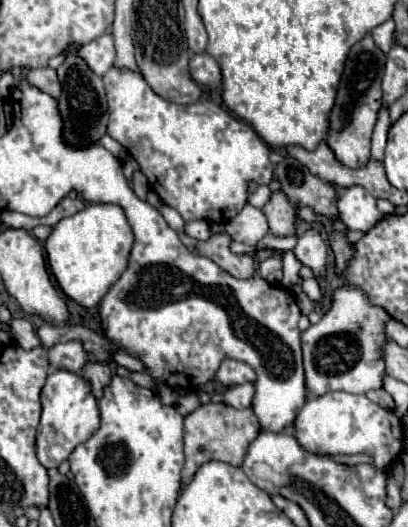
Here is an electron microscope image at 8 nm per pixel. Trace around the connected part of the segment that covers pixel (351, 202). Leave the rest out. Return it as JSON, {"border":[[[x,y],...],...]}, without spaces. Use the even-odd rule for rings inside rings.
{"border":[[[350,186],[338,198],[338,216],[350,230],[368,232],[384,214],[376,208],[376,198],[362,186]]]}

